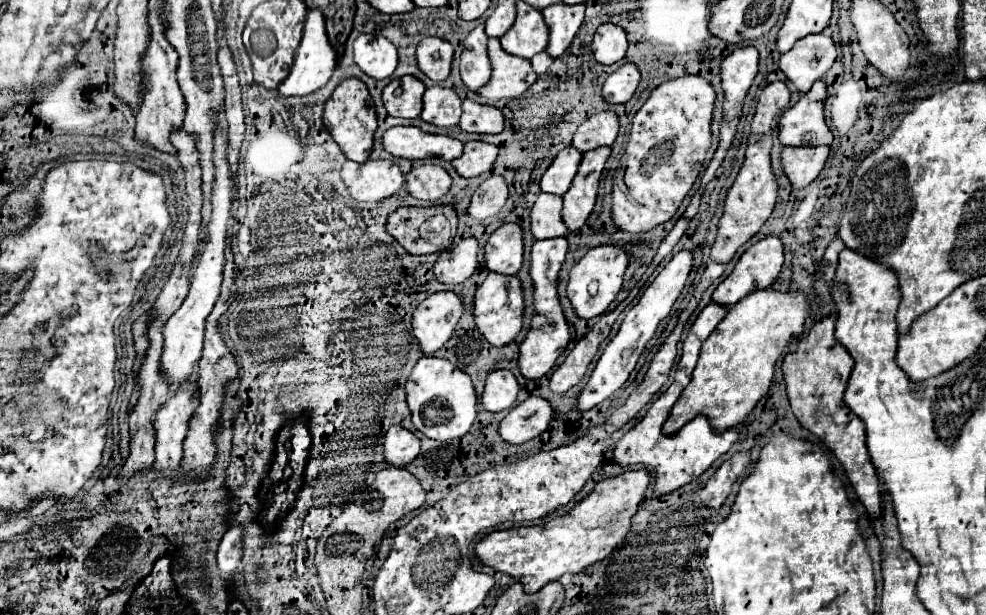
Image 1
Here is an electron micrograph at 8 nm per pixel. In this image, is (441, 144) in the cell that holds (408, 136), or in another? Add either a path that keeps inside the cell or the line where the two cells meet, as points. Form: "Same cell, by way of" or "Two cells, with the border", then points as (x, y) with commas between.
Same cell, by way of (425, 145)

